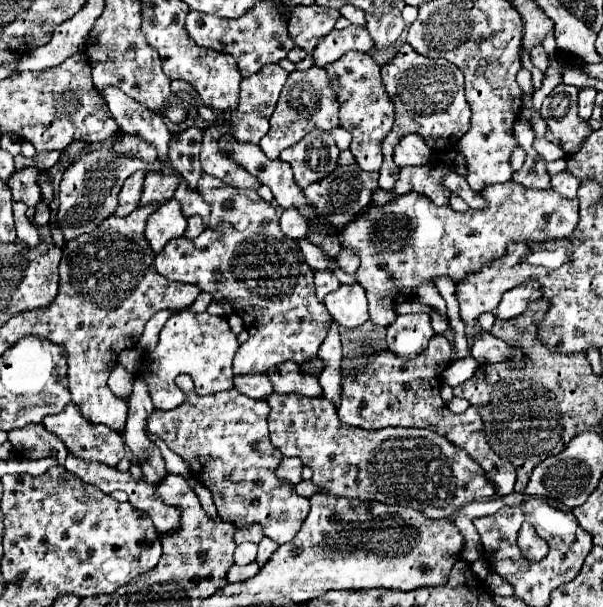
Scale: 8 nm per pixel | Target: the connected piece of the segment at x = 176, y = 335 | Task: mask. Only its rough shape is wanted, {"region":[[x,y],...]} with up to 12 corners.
{"region":[[173,313],[141,377],[153,405],[183,403],[233,387],[239,341],[227,319]]}

